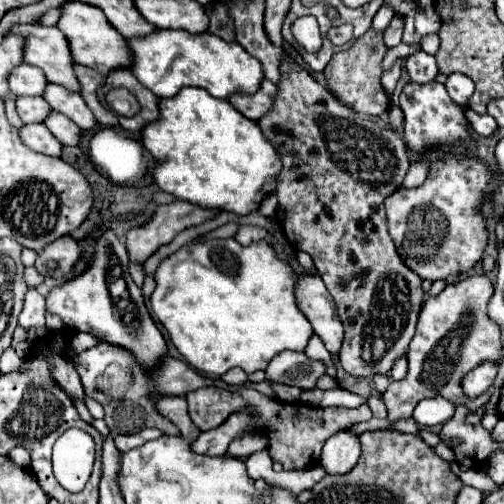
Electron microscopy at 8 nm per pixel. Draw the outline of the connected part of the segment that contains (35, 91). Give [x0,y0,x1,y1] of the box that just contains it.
[9,63,47,97]

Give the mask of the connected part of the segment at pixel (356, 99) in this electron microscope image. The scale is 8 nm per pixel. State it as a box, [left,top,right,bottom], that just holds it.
[325,29,391,115]

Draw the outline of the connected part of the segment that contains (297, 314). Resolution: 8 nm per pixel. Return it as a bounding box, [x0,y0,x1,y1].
[151,239,313,377]

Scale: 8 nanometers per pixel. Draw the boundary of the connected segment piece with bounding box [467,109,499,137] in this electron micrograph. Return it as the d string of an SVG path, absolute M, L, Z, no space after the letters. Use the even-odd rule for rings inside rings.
M467 109L467 119L469 119L469 125L473 127L473 131L483 137L489 137L499 129L499 125L497 125L497 121L493 121L493 117L471 113L471 109Z

